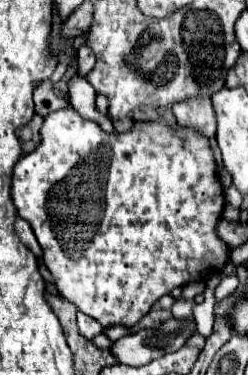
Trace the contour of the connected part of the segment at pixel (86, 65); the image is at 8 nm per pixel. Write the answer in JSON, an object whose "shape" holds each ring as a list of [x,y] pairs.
{"shape":[[[88,45],[80,47],[80,51],[78,51],[78,75],[86,77],[94,69],[94,63],[96,63],[96,57],[94,57],[92,49],[88,49]]]}

